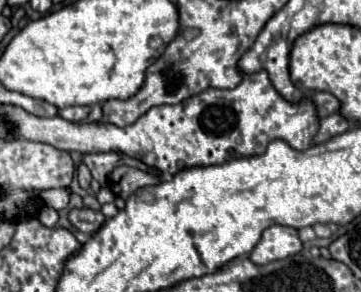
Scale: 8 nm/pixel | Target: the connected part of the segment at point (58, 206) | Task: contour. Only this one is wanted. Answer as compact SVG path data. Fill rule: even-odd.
M65 188L45 190L38 194L40 196L42 194L40 198L44 199L47 206L57 211L66 208L69 204L69 193Z

